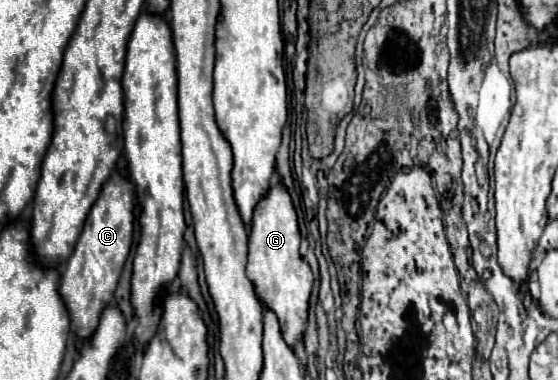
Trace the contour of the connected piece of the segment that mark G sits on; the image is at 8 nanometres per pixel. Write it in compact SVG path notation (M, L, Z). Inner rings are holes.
M271 182L269 190L259 200L253 212L253 222L249 228L247 276L253 280L255 292L261 302L277 314L283 338L289 346L295 346L305 332L309 296L313 286L311 268L299 254L299 242L301 234L291 194L281 182Z

